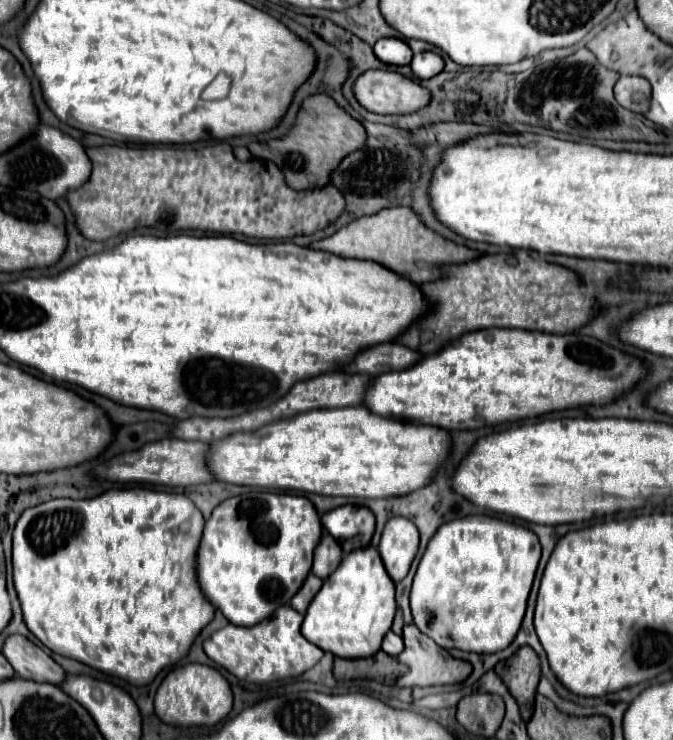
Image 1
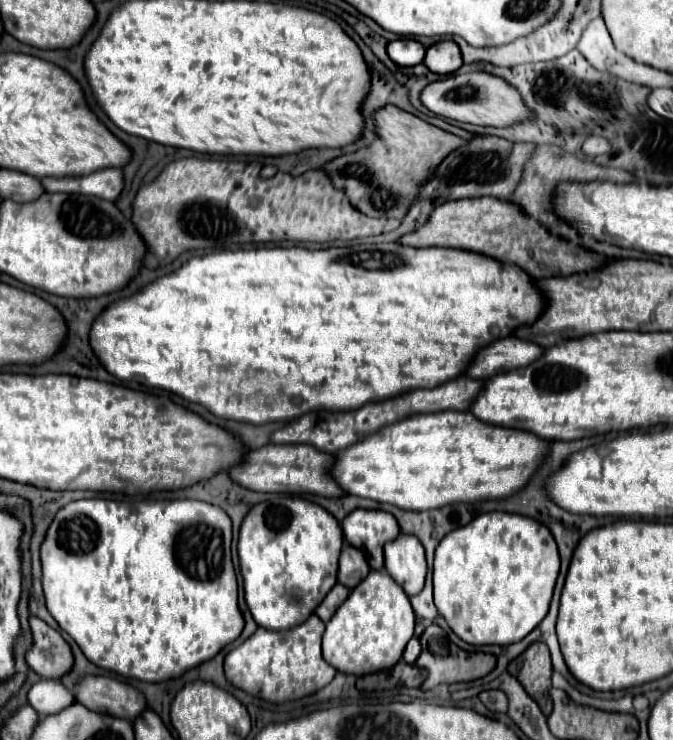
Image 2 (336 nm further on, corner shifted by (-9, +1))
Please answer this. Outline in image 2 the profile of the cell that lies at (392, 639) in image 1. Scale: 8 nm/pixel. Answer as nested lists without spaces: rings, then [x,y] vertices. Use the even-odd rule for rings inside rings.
[[[413,637],[413,639],[407,643],[405,651],[403,651],[403,661],[407,661],[407,663],[415,663],[417,657],[419,657],[419,653],[421,653],[421,645],[419,645],[417,637]]]

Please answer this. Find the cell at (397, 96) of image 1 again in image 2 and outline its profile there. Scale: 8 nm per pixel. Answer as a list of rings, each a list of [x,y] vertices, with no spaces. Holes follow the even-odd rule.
[[[477,71],[477,73],[465,73],[465,75],[451,75],[447,79],[433,81],[421,89],[421,103],[425,109],[429,109],[433,115],[439,115],[443,119],[453,119],[461,123],[473,123],[473,125],[491,125],[491,127],[507,127],[523,119],[531,119],[529,109],[523,105],[521,95],[507,85],[503,79]]]

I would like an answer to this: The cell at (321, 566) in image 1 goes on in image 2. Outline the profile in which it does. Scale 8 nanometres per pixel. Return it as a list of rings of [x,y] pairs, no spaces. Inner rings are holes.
[[[349,543],[343,545],[341,557],[339,557],[339,571],[337,571],[337,581],[349,589],[353,589],[365,575],[369,573],[369,565],[361,551],[351,547]]]

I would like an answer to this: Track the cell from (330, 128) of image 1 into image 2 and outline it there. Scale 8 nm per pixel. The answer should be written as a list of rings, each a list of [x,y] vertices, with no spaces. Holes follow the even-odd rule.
[[[393,105],[375,111],[373,125],[379,137],[371,145],[327,161],[321,171],[329,173],[333,187],[343,191],[349,203],[353,203],[353,207],[357,207],[361,213],[369,217],[379,215],[387,219],[401,219],[417,193],[417,183],[427,179],[427,175],[443,161],[449,151],[461,147],[463,139],[445,133]]]

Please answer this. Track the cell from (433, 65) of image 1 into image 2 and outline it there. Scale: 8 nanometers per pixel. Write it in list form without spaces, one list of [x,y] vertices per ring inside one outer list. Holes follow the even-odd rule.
[[[439,41],[427,49],[427,55],[423,63],[437,75],[449,75],[455,73],[463,61],[461,61],[461,51],[455,45],[455,41]]]

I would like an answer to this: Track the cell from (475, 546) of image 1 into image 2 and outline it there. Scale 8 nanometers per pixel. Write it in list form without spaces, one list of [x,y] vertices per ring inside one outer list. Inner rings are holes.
[[[483,513],[437,545],[435,607],[465,643],[511,645],[525,639],[547,615],[557,575],[557,545],[543,523],[515,513]]]

